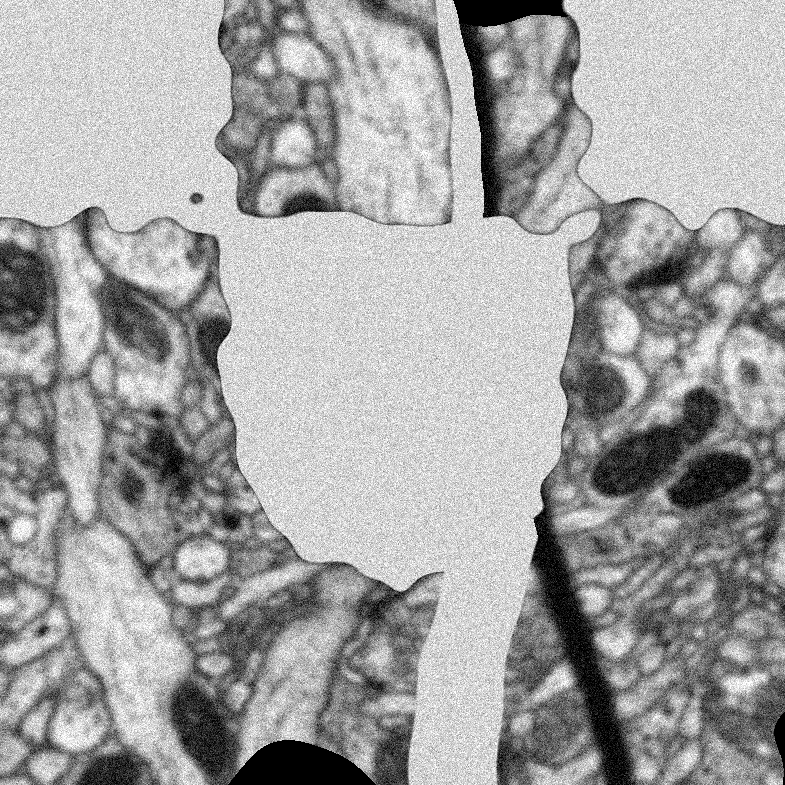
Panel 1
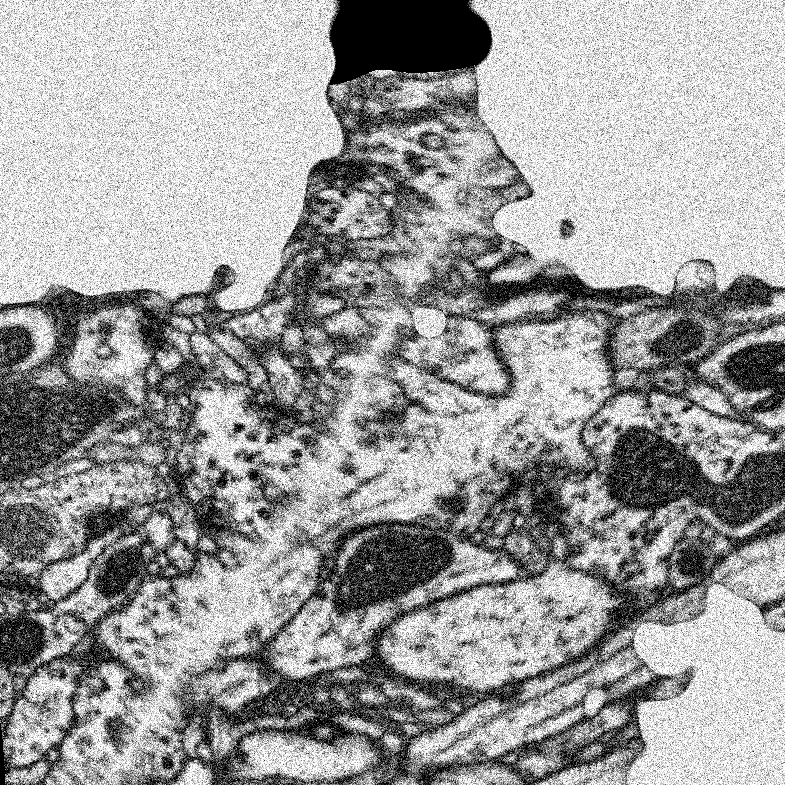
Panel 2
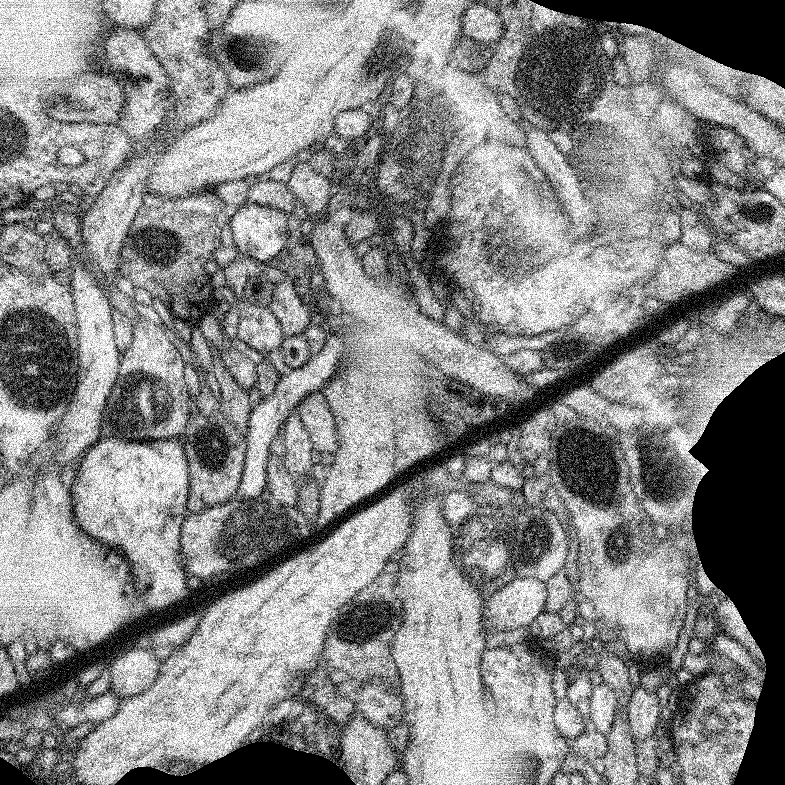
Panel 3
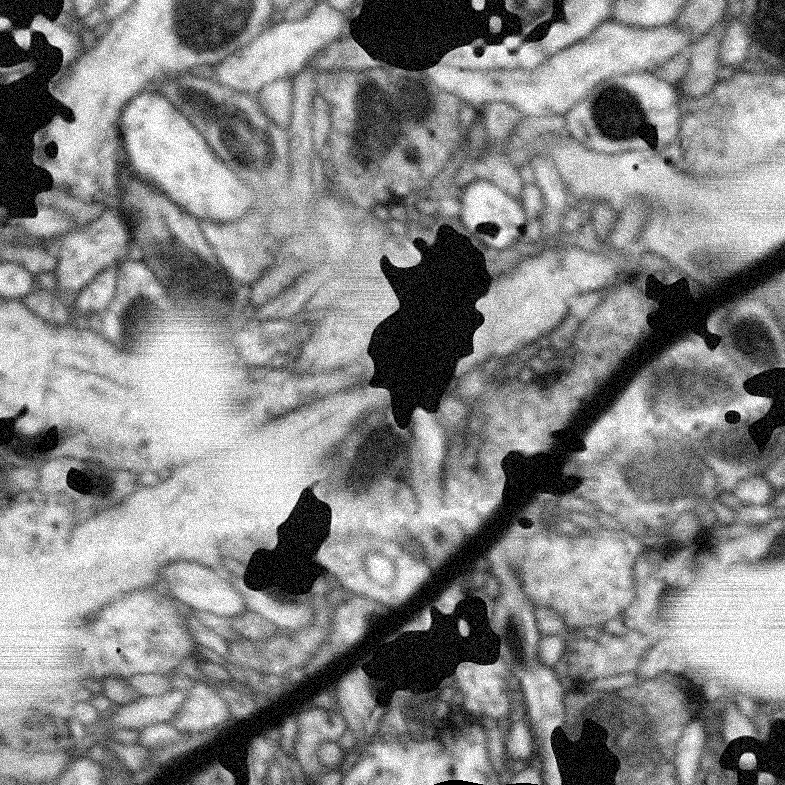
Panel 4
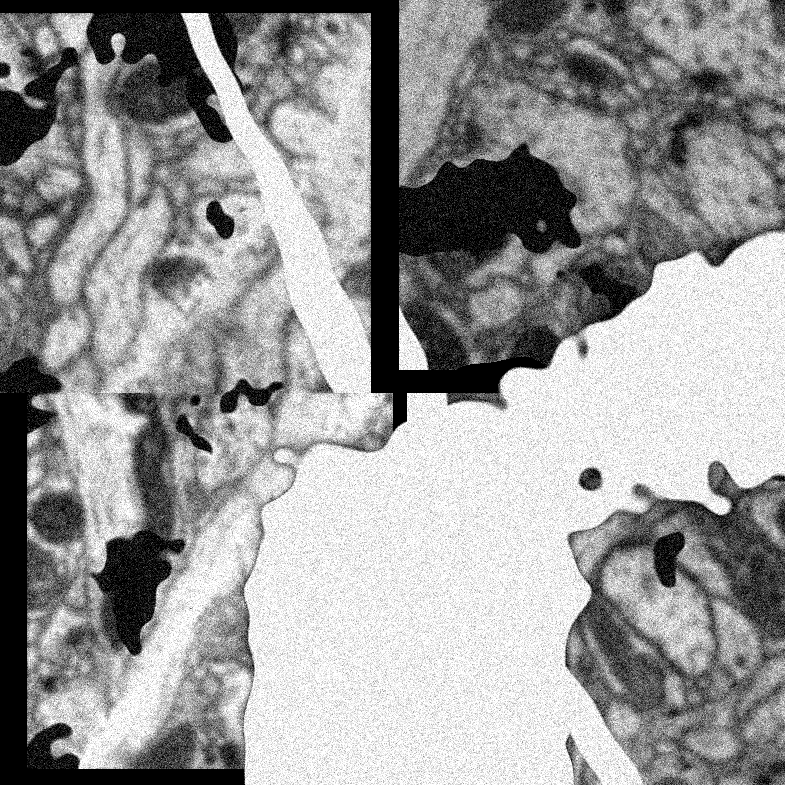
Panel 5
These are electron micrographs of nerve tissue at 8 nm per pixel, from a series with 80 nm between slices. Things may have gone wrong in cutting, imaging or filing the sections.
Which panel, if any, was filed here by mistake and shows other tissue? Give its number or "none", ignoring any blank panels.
2

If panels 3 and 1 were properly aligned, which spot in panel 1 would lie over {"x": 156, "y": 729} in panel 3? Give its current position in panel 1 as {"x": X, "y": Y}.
{"x": 348, "y": 23}

